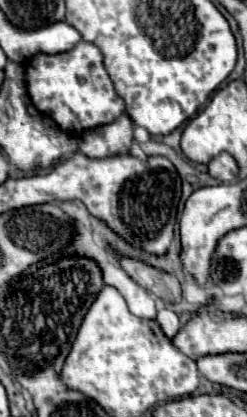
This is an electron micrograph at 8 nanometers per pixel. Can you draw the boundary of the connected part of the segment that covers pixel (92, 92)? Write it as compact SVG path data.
M80 41L70 53L60 53L54 57L38 55L32 57L26 67L26 85L32 105L52 117L62 131L78 137L86 129L106 125L114 121L122 111L122 99L116 95L114 85L104 71L102 53L96 45Z

